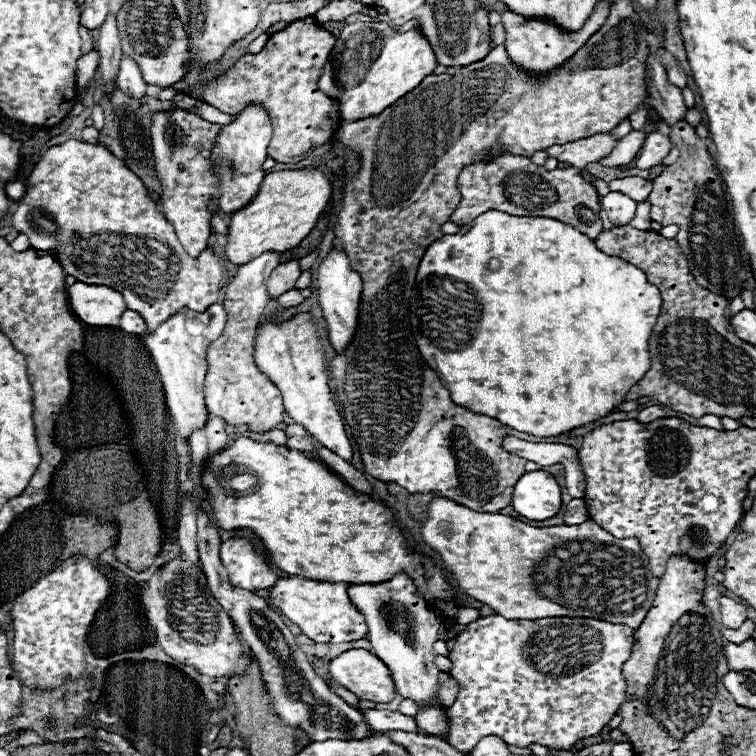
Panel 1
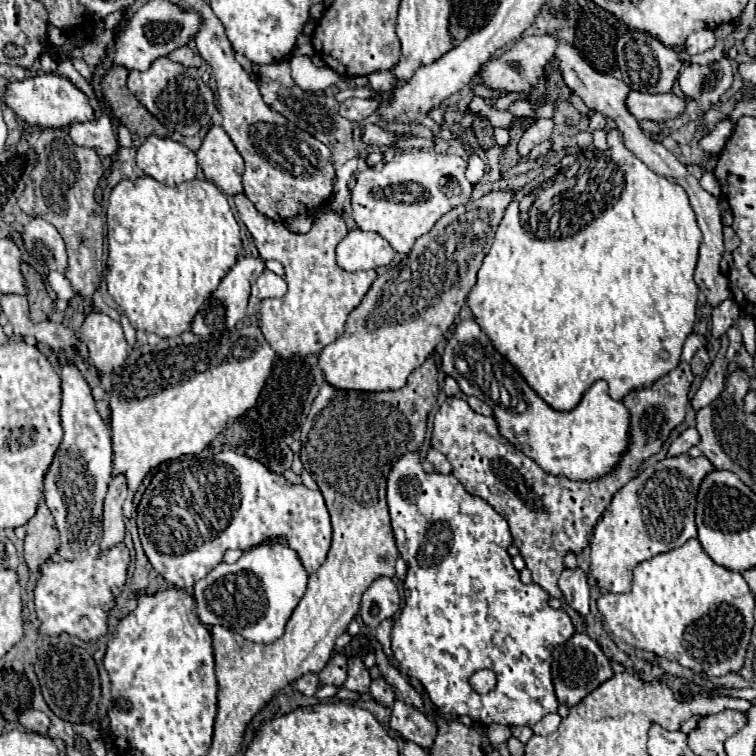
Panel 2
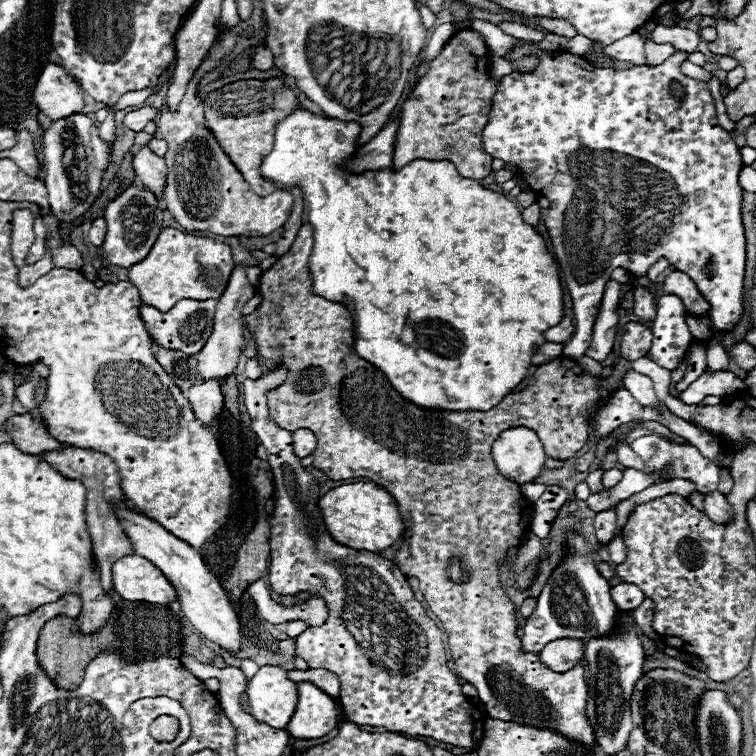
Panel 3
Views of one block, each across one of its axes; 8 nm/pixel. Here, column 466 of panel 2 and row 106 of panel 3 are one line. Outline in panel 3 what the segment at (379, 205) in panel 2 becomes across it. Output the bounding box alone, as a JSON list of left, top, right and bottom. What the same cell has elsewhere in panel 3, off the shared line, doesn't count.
[158,30,294,236]

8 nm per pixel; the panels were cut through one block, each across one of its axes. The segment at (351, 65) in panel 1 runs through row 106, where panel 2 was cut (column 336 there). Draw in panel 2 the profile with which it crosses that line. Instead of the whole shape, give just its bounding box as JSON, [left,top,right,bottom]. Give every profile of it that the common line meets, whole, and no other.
[320,190,514,392]

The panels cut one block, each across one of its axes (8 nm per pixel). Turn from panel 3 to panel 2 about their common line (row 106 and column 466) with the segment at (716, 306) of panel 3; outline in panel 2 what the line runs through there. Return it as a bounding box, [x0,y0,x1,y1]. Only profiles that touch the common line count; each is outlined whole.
[388,454,574,726]

